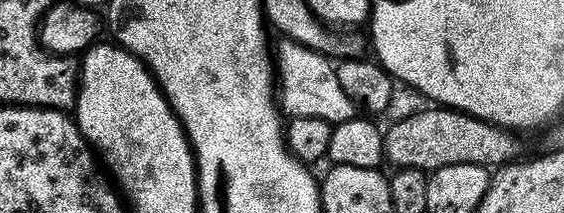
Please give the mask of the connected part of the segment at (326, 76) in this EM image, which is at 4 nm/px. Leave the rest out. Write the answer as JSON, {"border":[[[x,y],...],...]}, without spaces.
{"border":[[[283,39],[280,42],[279,65],[277,61],[277,101],[282,112],[288,118],[316,117],[332,123],[355,119],[357,117],[355,104],[348,99],[345,91],[341,91],[341,83],[337,83],[332,58],[306,49],[295,41]]]}

